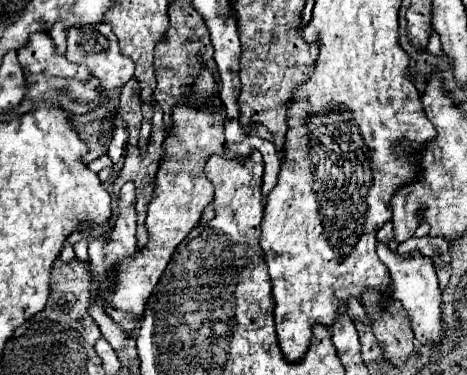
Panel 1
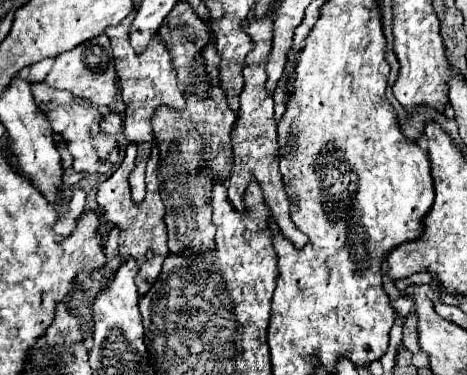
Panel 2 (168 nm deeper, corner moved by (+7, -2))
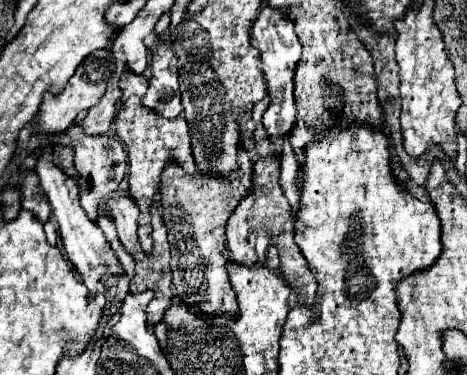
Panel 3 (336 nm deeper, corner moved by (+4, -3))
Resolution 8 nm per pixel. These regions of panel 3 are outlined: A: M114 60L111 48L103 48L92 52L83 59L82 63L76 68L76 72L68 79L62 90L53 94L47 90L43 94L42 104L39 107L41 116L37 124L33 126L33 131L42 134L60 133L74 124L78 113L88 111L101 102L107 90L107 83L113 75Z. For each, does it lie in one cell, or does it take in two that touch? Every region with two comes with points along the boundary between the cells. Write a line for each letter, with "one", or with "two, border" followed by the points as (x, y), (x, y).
A: one

